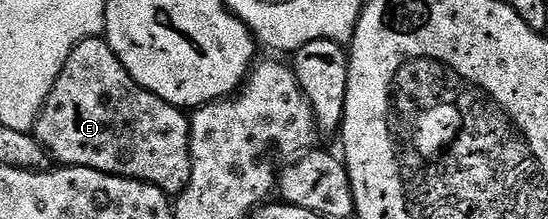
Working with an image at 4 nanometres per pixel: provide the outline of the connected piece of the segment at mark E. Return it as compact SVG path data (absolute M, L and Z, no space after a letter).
M103 37L87 38L70 52L46 104L40 110L34 136L56 158L61 167L81 166L119 178L133 178L154 184L163 194L179 196L186 189L192 171L192 153L188 135L189 115L178 106L154 96L126 72Z

